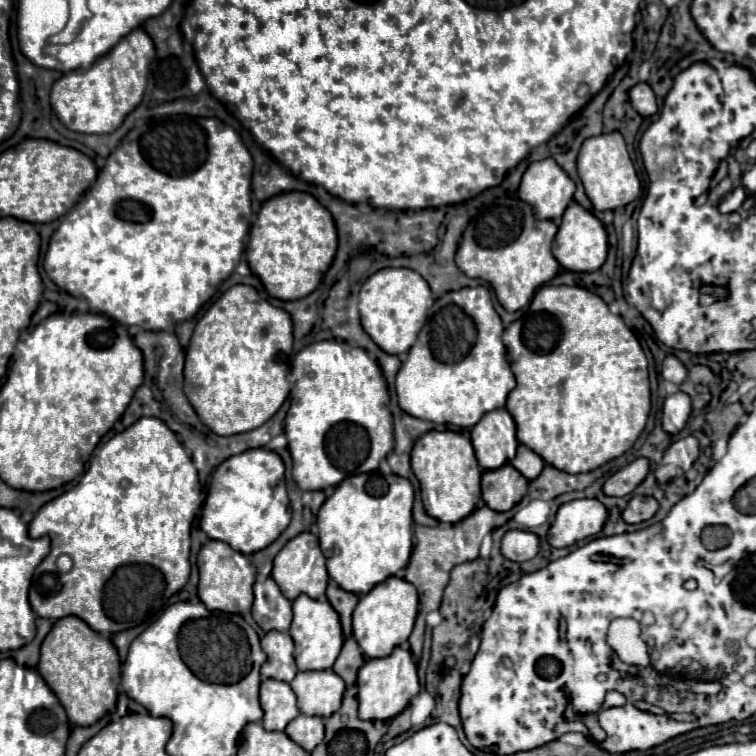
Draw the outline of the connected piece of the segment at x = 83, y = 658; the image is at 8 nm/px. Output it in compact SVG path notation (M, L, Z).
M62 617L54 623L40 649L38 673L54 691L72 725L94 725L106 713L114 711L120 685L120 659L116 647L92 631L78 617Z

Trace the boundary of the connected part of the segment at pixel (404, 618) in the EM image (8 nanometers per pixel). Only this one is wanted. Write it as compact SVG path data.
M390 577L378 583L378 587L374 587L370 593L362 595L352 615L352 627L354 637L362 647L364 655L370 659L386 657L394 647L406 643L416 621L416 613L418 613L416 587L400 577Z

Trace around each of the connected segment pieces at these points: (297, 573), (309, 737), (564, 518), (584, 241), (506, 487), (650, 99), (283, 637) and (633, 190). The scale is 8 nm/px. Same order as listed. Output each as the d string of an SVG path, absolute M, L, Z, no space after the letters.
M300 533L294 539L290 539L274 559L272 579L278 583L280 591L290 601L294 601L298 595L322 599L326 593L326 585L328 585L328 573L326 573L326 559L318 545L318 537L312 533Z
M300 713L296 719L288 723L286 735L302 749L312 751L324 739L324 721L322 717L308 717Z
M576 499L564 503L548 531L548 543L552 547L570 547L576 541L594 537L602 531L606 515L606 507L598 499Z
M572 203L566 213L562 215L562 223L558 227L556 239L552 243L552 253L558 259L558 263L574 273L592 273L598 271L602 267L602 263L606 261L606 251L608 251L608 237L606 231L602 227L602 223L590 213L586 211L582 205Z
M510 463L482 473L482 499L494 511L510 511L528 489L528 479Z
M638 83L630 89L630 101L632 101L632 107L642 115L642 117L650 117L658 111L658 105L656 105L656 97L654 97L654 91L650 89L648 83Z
M270 631L260 641L262 651L268 655L266 663L262 665L264 679L276 679L290 683L296 675L294 663L294 641L284 631Z
M618 131L602 133L590 137L582 143L578 153L578 175L584 183L586 195L596 211L608 211L632 203L640 193L640 181L636 177L632 159L628 155L626 143Z

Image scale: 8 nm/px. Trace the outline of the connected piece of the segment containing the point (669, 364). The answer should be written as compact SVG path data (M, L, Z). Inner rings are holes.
M668 355L668 357L664 359L664 363L662 363L662 377L664 377L666 381L670 381L670 383L680 385L680 383L688 377L688 369L684 367L684 363L682 363L678 357Z

